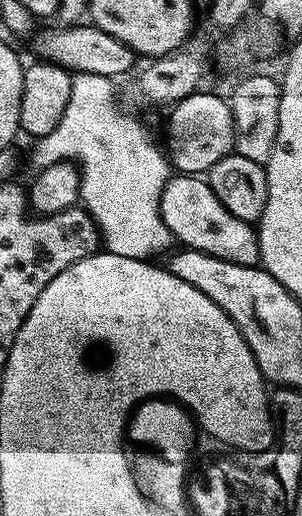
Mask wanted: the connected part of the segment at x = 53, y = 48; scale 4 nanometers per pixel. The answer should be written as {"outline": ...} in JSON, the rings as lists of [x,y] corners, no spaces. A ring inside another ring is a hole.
{"outline":[[[54,24],[49,30],[37,29],[32,40],[37,59],[52,62],[56,66],[63,66],[69,72],[106,76],[119,80],[123,74],[131,75],[137,69],[138,55],[135,50],[122,44],[122,40],[110,36],[110,32],[102,32],[102,28],[91,24],[69,25],[67,28]]]}

